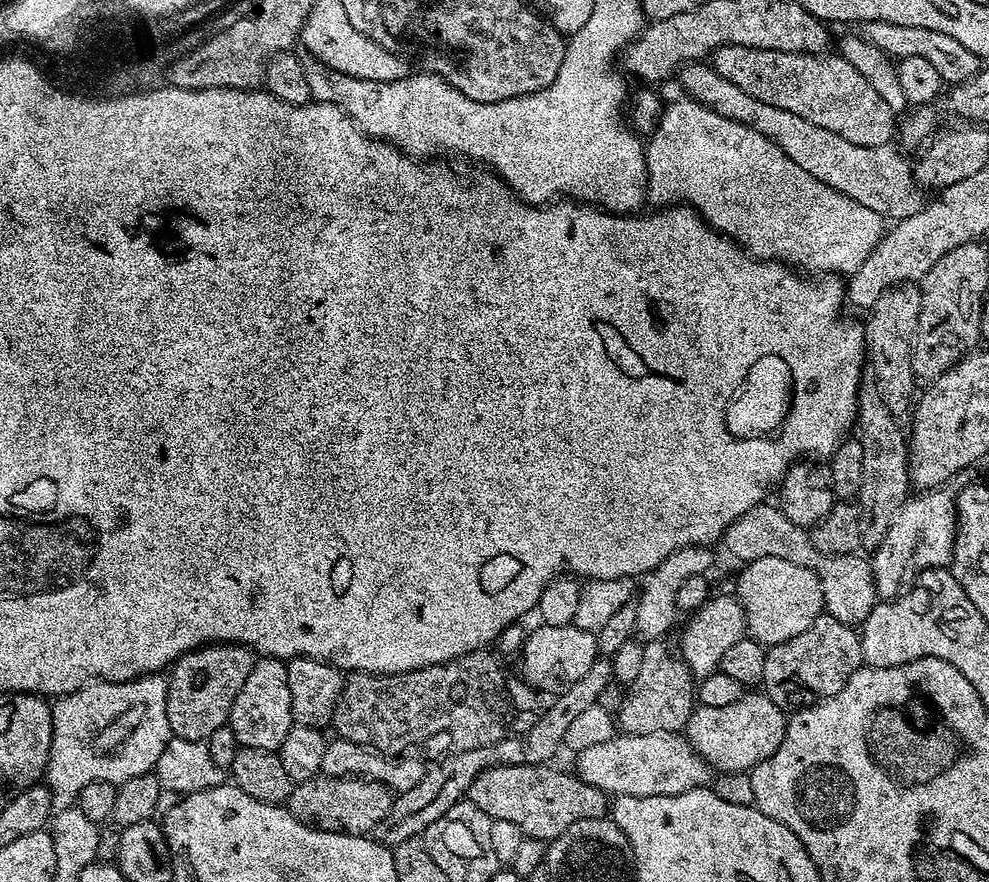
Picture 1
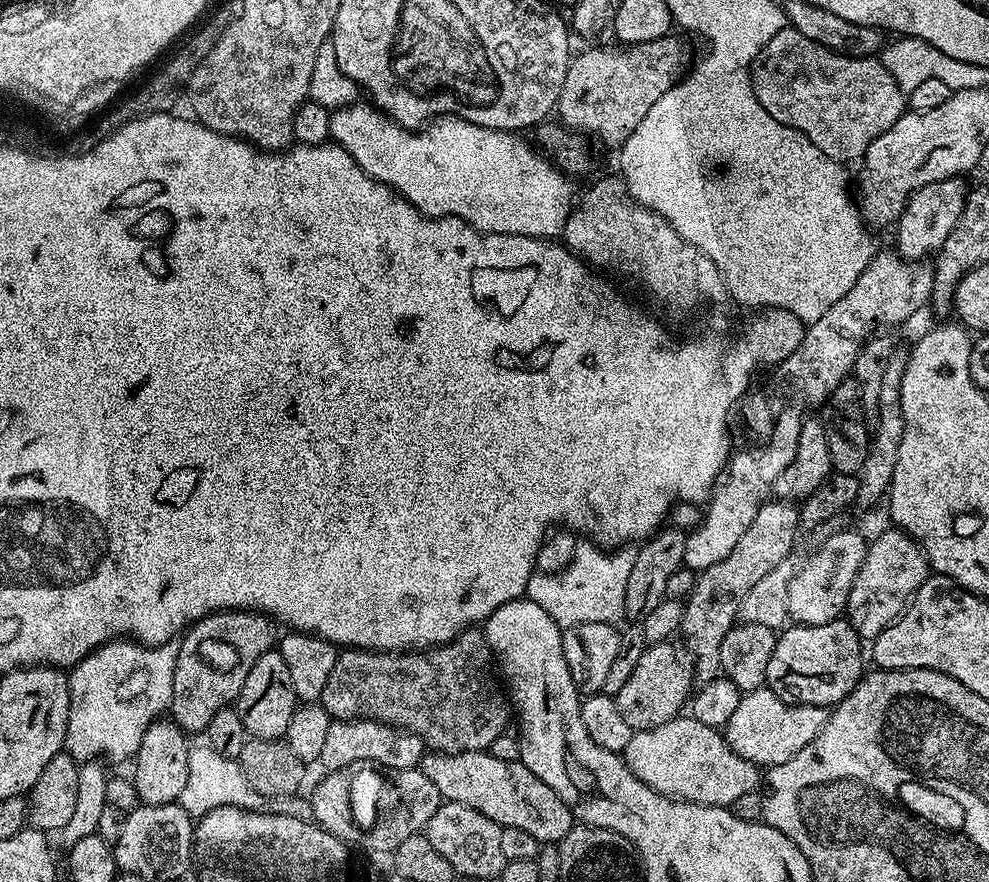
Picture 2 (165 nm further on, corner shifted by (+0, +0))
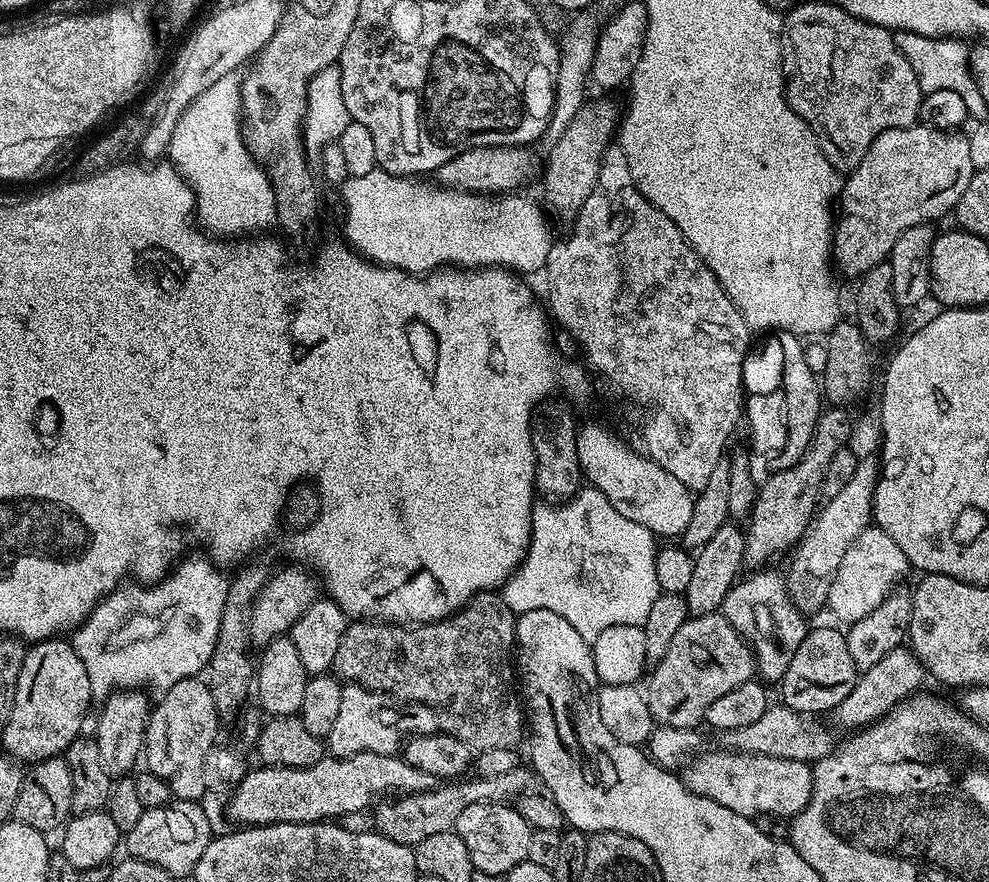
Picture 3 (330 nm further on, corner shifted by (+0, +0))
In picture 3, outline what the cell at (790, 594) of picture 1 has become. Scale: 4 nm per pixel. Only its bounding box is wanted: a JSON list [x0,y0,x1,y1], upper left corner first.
[827,526,910,625]

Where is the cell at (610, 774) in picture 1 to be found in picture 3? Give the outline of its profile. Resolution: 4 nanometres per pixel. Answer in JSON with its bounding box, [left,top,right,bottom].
[686,750,812,818]

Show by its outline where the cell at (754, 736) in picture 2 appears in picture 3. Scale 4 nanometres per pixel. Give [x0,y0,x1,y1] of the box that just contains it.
[831,646,926,730]

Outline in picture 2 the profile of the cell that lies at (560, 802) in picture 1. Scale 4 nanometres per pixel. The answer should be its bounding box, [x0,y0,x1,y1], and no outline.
[418,751,574,845]

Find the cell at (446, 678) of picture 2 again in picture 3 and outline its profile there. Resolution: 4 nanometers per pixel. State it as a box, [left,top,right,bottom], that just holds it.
[332,591,526,750]

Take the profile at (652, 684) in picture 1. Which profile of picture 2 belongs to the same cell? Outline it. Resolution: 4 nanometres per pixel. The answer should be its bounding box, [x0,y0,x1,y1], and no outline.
[680,498,801,685]

